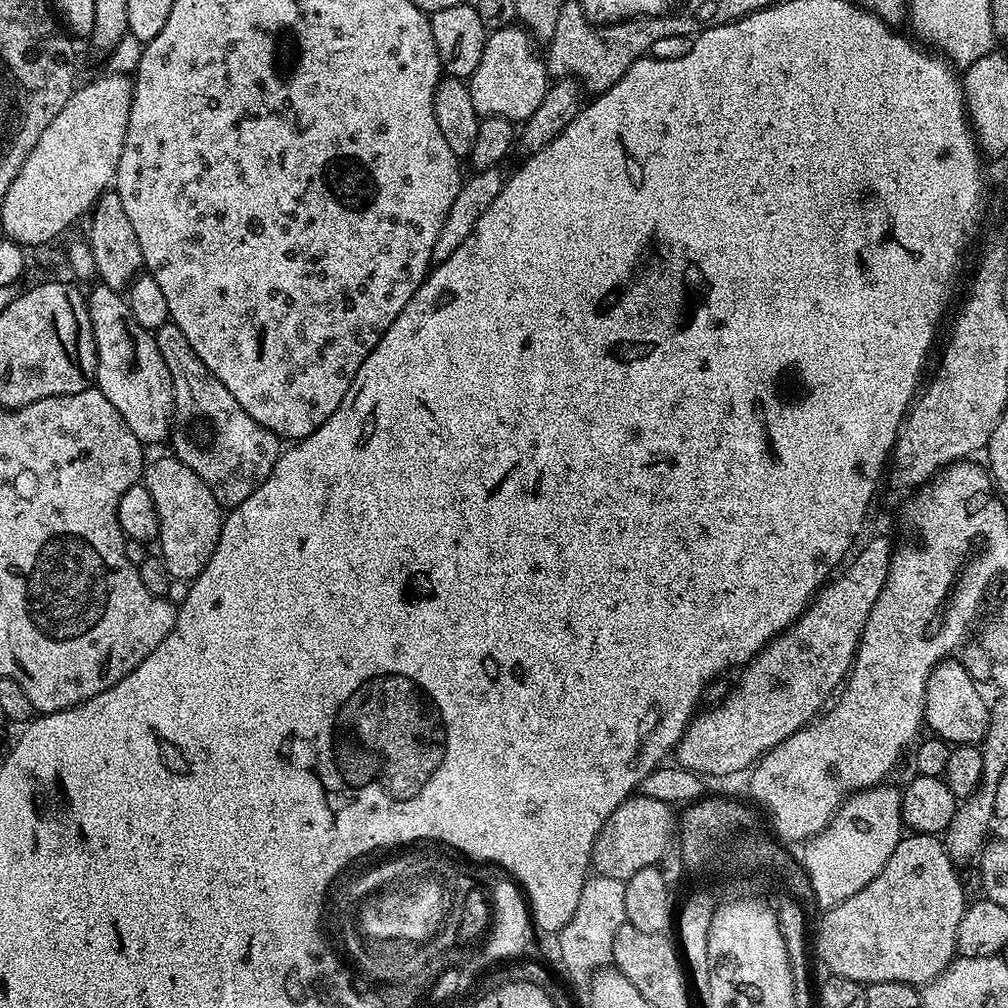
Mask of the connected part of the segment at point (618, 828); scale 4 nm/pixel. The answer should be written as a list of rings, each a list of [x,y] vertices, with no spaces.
[[[641,794],[629,796],[602,826],[592,847],[591,867],[606,878],[627,882],[638,870],[659,865],[672,841],[674,833],[673,805]]]

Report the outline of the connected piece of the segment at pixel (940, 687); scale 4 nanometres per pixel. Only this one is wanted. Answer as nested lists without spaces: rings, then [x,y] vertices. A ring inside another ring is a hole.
[[[956,658],[943,660],[930,674],[924,695],[924,724],[929,733],[953,746],[979,745],[986,734],[989,701],[980,693],[981,685],[967,673],[966,666]]]

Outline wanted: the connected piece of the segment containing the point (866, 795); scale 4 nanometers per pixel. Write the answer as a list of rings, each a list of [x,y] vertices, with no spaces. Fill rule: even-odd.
[[[885,782],[863,792],[854,792],[840,805],[832,821],[807,841],[802,865],[813,884],[815,903],[827,910],[846,902],[886,866],[890,854],[905,835],[902,792]]]

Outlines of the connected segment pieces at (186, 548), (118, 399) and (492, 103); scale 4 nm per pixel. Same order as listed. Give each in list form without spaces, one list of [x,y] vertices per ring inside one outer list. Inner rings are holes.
[[[175,454],[160,456],[144,469],[142,483],[154,498],[154,504],[160,518],[158,537],[158,555],[166,562],[170,574],[177,580],[191,582],[210,562],[214,546],[218,546],[222,523],[222,506],[216,495],[186,466]]]
[[[101,282],[93,283],[91,287],[93,288],[87,289],[86,299],[96,343],[95,387],[99,388],[102,394],[106,394],[106,398],[110,398],[114,410],[118,410],[118,414],[122,414],[126,426],[130,426],[130,430],[134,430],[134,434],[140,439],[141,444],[151,446],[151,444],[160,444],[163,440],[165,443],[172,431],[176,414],[174,398],[177,396],[172,385],[172,375],[166,366],[166,358],[162,358],[162,354],[158,350],[155,335],[137,322],[127,299],[119,291],[111,289],[110,286]]]
[[[509,26],[489,32],[482,50],[482,62],[478,62],[478,70],[474,70],[467,81],[476,113],[481,117],[501,116],[513,122],[523,122],[538,110],[542,98],[548,93],[550,73],[541,53],[539,56],[535,50],[532,38],[523,27]]]

